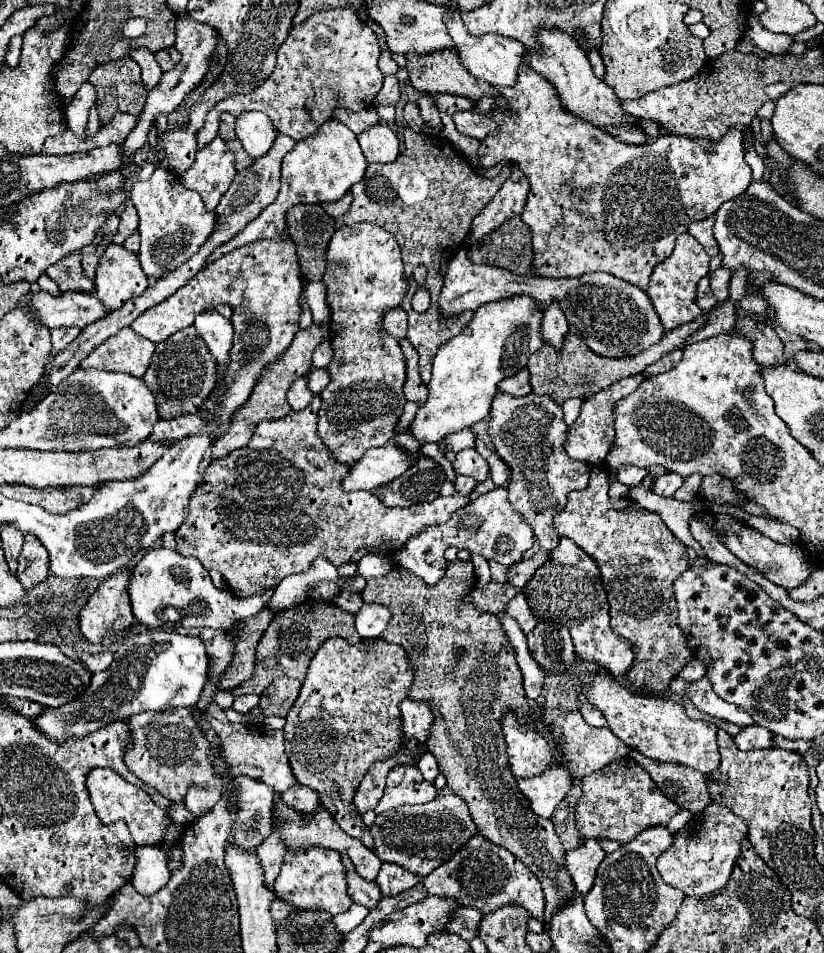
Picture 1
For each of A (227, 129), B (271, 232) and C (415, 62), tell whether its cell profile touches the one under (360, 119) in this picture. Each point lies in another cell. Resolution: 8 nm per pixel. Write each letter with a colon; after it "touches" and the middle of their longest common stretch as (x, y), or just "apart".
A: apart
B: touches (344, 124)
C: apart

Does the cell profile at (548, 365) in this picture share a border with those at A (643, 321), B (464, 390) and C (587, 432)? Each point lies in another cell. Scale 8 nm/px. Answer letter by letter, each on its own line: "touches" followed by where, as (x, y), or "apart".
A: touches (613, 357)
B: touches (532, 353)
C: touches (612, 384)

